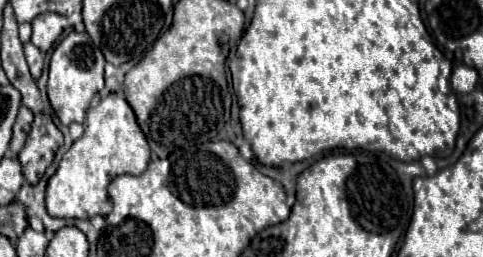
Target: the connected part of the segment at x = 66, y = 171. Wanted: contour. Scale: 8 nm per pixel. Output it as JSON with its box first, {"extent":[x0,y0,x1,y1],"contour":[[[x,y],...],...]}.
{"extent":[47,93,151,219],"contour":[[[111,93],[101,99],[97,107],[91,107],[85,117],[85,133],[63,155],[55,175],[47,183],[47,213],[63,219],[91,219],[95,215],[111,213],[111,201],[107,187],[113,177],[129,173],[141,175],[147,169],[151,151],[145,135],[141,133],[135,113],[129,103]]]}

